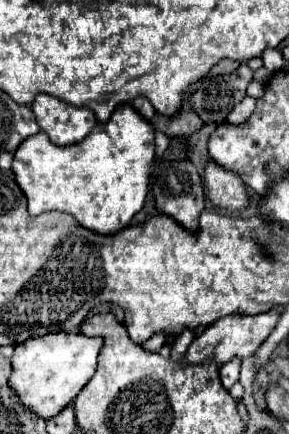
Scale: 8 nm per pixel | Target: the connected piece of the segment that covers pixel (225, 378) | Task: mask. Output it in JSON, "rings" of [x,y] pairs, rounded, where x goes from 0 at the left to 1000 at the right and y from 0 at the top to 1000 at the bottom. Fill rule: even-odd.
{"rings":[[[799,829],[792,839],[772,839],[772,843],[758,848],[765,880],[772,880],[772,889],[779,889],[785,899],[827,876],[827,848],[834,848],[834,829]]]}

